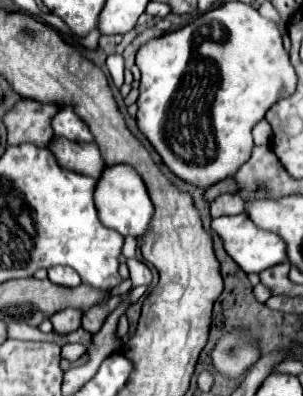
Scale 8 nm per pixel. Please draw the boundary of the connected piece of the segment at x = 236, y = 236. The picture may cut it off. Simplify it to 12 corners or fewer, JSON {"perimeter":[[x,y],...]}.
{"perimeter":[[219,216],[211,228],[241,270],[287,262],[281,236],[249,216]]}

